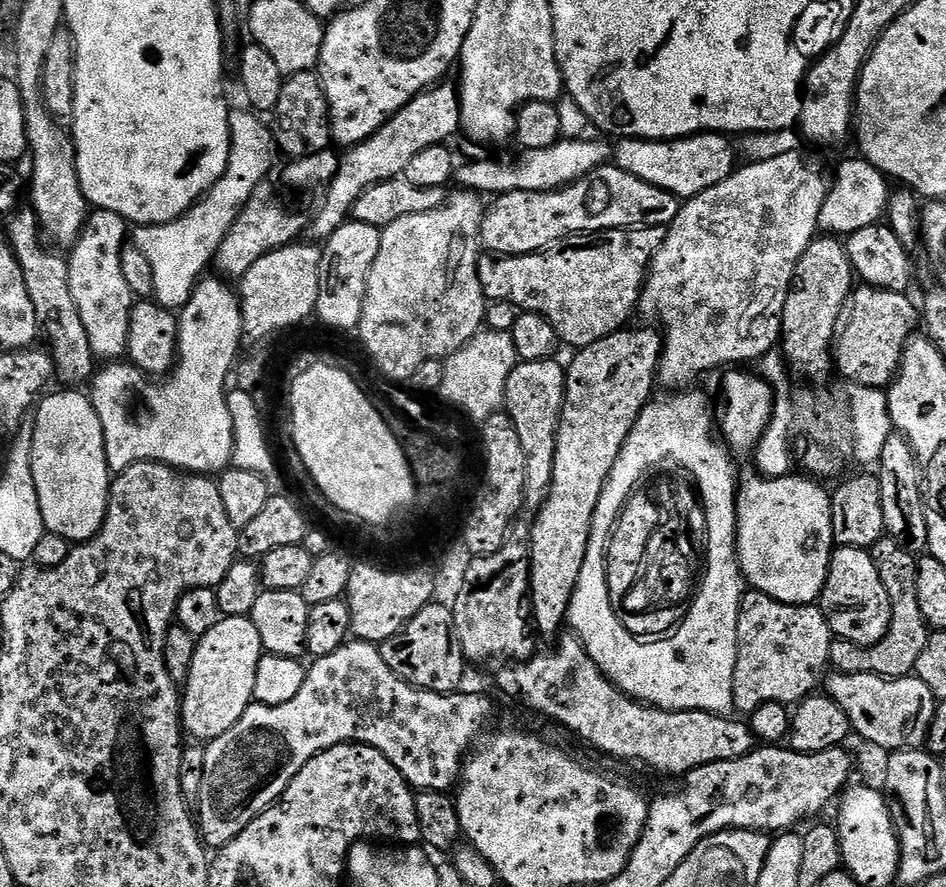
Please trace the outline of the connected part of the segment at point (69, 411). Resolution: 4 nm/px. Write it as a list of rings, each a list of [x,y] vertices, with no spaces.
[[[80,390],[60,391],[64,392],[56,392],[53,396],[45,395],[35,409],[36,429],[32,439],[32,473],[34,486],[38,490],[38,502],[45,529],[66,538],[69,542],[83,542],[99,534],[100,527],[104,524],[108,513],[110,469],[104,449],[102,422],[92,408],[91,399],[85,393],[83,396],[80,393],[83,391]]]

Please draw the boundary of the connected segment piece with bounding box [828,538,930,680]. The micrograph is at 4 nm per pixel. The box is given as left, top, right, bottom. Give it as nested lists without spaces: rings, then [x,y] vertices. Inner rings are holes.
[[[891,538],[879,540],[870,551],[878,566],[882,586],[886,586],[886,594],[890,598],[890,630],[886,630],[886,638],[882,638],[882,642],[869,648],[858,646],[854,642],[833,639],[828,662],[835,671],[842,674],[874,674],[884,676],[887,680],[896,680],[899,676],[911,676],[915,673],[918,658],[922,658],[922,650],[926,650],[930,635],[926,618],[922,618],[922,606],[918,606],[917,557],[902,550],[898,542]]]

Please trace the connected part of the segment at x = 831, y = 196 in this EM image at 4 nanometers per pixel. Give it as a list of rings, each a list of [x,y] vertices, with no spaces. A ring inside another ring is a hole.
[[[855,158],[844,160],[831,181],[828,197],[822,206],[822,214],[818,214],[818,229],[824,234],[835,234],[847,238],[854,230],[862,230],[871,224],[881,223],[888,210],[890,195],[889,177],[873,166],[869,160]]]

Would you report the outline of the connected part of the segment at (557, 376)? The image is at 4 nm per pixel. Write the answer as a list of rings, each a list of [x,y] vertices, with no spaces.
[[[526,360],[517,363],[506,382],[504,402],[508,417],[522,438],[522,450],[526,450],[526,494],[527,507],[539,510],[548,497],[554,474],[554,454],[556,450],[556,431],[560,429],[560,412],[564,409],[564,377],[566,368],[563,363],[551,360]]]

